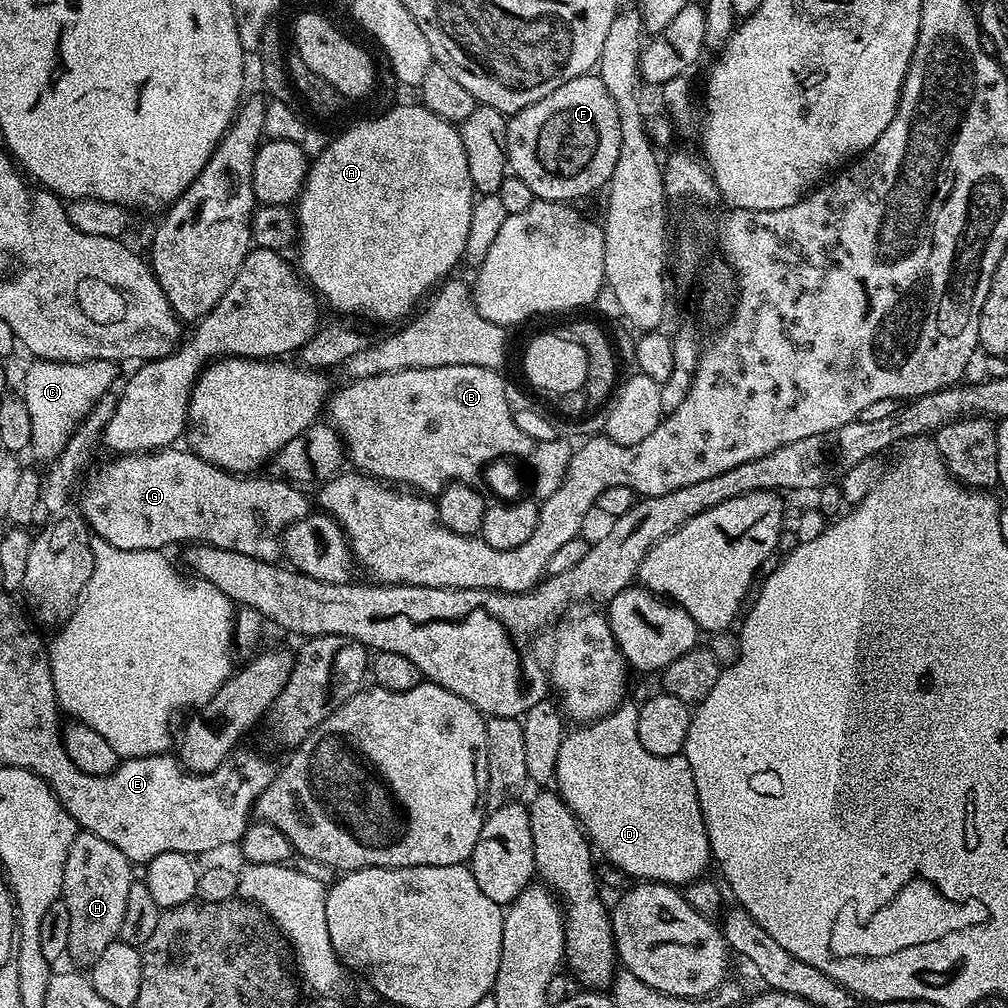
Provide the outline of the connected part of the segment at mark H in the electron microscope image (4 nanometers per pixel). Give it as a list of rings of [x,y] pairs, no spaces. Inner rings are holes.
[[[77,831],[66,854],[62,893],[66,910],[70,910],[69,961],[91,966],[98,954],[102,954],[102,950],[119,937],[122,914],[126,910],[126,894],[130,894],[130,886],[134,882],[132,871],[132,861],[118,850],[118,846],[110,846],[110,842],[106,842],[106,838],[98,838],[98,834]]]

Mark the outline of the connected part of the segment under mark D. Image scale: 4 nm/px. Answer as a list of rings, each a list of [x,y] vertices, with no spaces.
[[[625,702],[619,704],[609,716],[604,716],[600,720],[585,723],[577,732],[569,731],[565,735],[562,747],[558,750],[558,766],[556,767],[556,778],[554,781],[555,791],[559,792],[560,797],[570,806],[570,810],[575,812],[577,820],[580,821],[589,841],[594,845],[595,851],[605,856],[607,863],[616,870],[623,872],[625,877],[631,878],[636,882],[655,882],[658,884],[670,884],[673,886],[687,886],[695,880],[701,879],[704,872],[710,868],[712,860],[712,847],[708,845],[708,835],[706,826],[702,818],[702,810],[698,802],[698,794],[694,786],[694,774],[690,770],[690,762],[683,756],[659,756],[650,754],[646,746],[638,738],[638,714],[639,707],[634,703]]]

